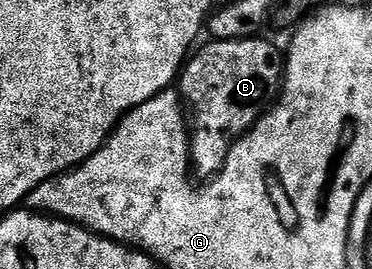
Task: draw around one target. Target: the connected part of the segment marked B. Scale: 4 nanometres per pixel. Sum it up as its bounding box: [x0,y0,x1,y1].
[179,36,283,176]

